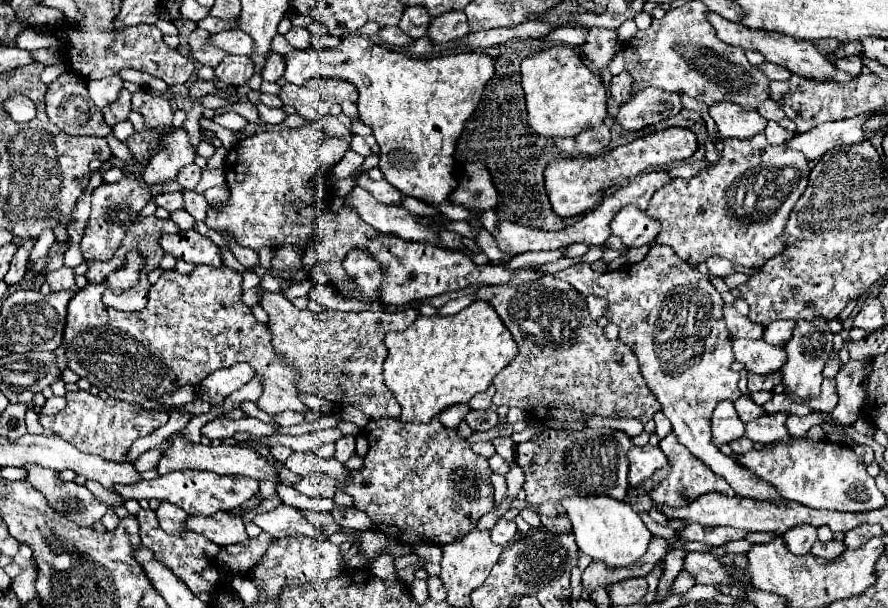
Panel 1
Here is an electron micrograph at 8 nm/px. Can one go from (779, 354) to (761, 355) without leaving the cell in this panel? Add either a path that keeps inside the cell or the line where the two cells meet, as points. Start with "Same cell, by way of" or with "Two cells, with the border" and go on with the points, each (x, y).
Same cell, by way of (770, 355)

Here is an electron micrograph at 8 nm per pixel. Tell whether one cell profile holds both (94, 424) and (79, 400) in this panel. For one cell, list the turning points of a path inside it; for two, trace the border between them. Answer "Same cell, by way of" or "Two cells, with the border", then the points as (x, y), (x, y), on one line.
Same cell, by way of (84, 412)

